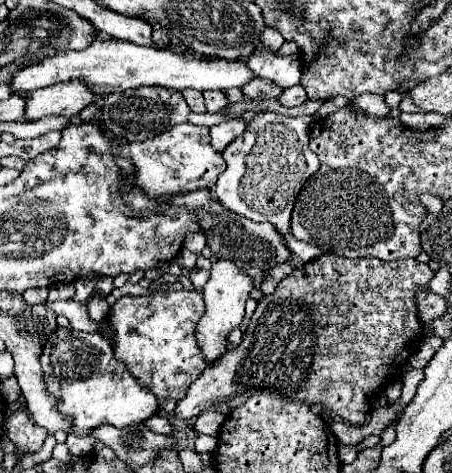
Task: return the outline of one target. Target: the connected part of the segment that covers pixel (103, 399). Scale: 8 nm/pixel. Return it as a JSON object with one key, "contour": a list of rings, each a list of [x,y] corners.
{"contour":[[[56,328],[44,346],[40,362],[48,390],[54,392],[58,400],[58,410],[74,418],[74,436],[86,436],[100,424],[124,428],[158,412],[156,396],[130,376],[126,364],[114,358],[110,342],[98,332],[90,334],[74,328]]]}

